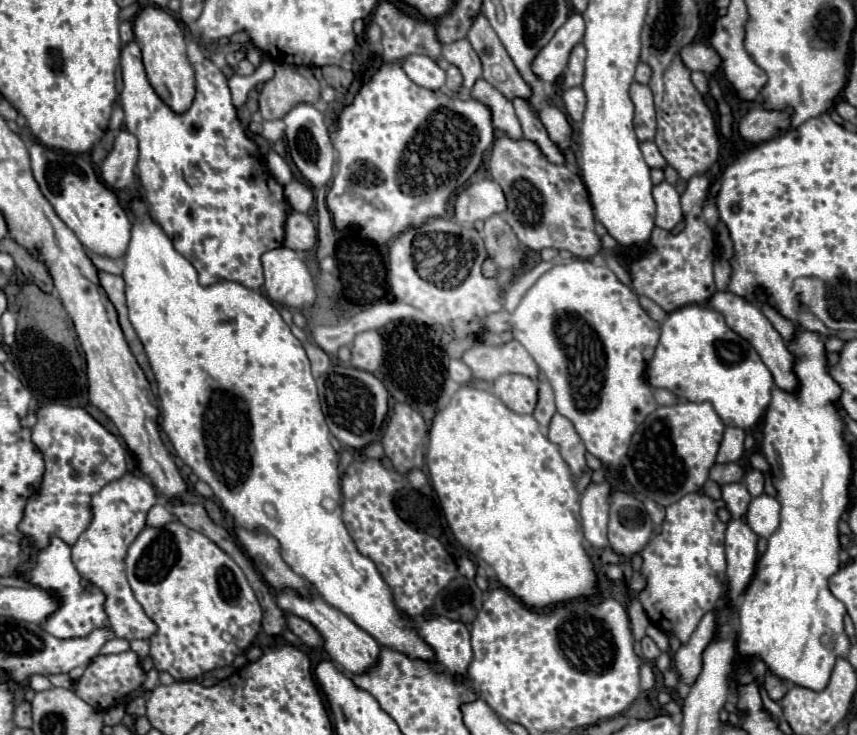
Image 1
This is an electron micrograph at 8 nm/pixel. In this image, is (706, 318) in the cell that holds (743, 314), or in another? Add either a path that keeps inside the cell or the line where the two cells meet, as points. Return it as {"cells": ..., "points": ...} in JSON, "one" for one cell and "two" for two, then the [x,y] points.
{"cells":"two","points":[[707,305],[708,308],[723,314],[727,327],[741,335],[745,341],[748,341],[753,346],[753,349],[757,351],[765,365]]}

